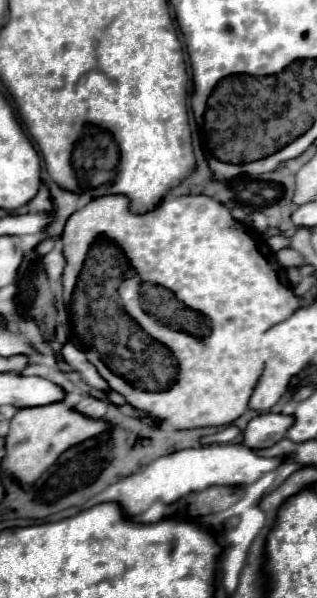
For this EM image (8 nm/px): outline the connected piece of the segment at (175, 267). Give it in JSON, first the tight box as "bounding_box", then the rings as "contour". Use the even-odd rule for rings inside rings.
{"bounding_box":[62,196,300,430],"contour":[[[104,196],[88,202],[68,218],[62,232],[66,258],[62,276],[64,300],[72,296],[92,242],[100,236],[116,242],[135,270],[135,275],[124,279],[118,288],[123,308],[152,339],[172,346],[172,354],[180,362],[180,378],[164,394],[144,394],[144,390],[132,390],[128,382],[120,382],[108,368],[98,368],[100,376],[136,410],[176,430],[228,426],[246,412],[252,390],[262,374],[264,360],[256,352],[258,338],[300,306],[288,284],[288,274],[278,266],[274,252],[270,256],[270,248],[258,232],[234,220],[224,204],[208,196],[166,196],[158,210],[142,216],[132,214],[128,206],[126,196]],[[146,282],[172,290],[188,308],[206,314],[212,320],[210,336],[200,340],[166,328],[148,316],[139,293],[140,286]]]}

